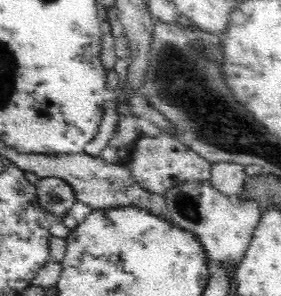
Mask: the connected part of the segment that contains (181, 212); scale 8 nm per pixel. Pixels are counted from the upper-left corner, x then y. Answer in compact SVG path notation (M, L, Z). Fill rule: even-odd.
M195 180L182 182L182 184L170 188L164 194L164 198L166 201L166 212L160 218L175 223L175 226L192 233L198 239L198 243L202 245L203 252L205 252L207 260L209 260L211 272L216 271L220 264L223 264L223 266L237 266L237 264L240 264L240 260L244 258L244 254L246 254L252 243L254 230L256 230L261 218L259 204L254 199L240 201L237 197L226 196L219 190L216 190L209 180L204 180L204 182L196 182Z

